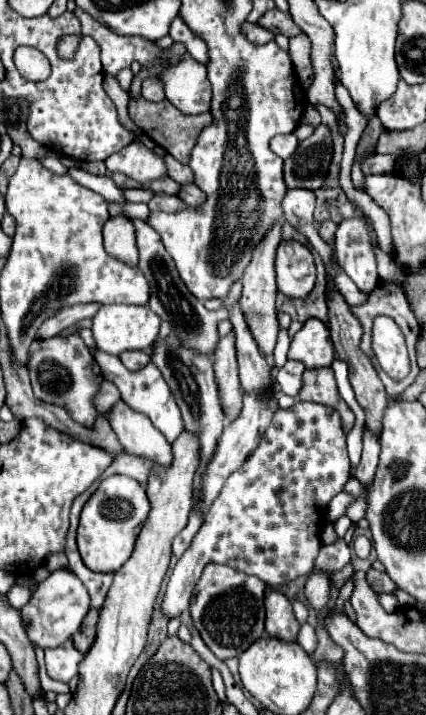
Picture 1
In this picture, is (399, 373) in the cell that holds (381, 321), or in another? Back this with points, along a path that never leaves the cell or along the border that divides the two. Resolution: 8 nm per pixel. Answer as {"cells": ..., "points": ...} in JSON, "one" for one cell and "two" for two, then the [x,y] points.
{"cells":"one","points":[[403,355]]}

